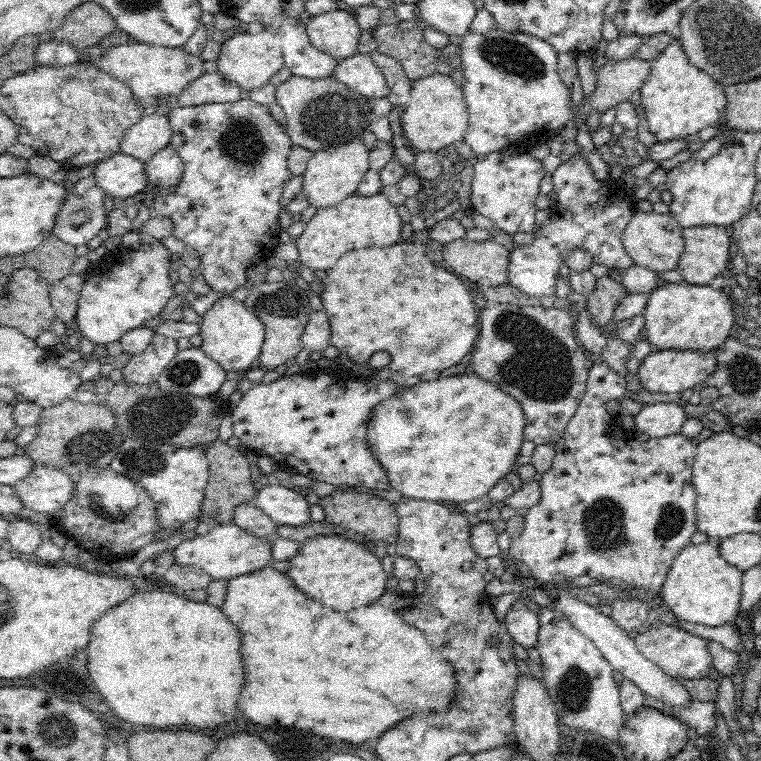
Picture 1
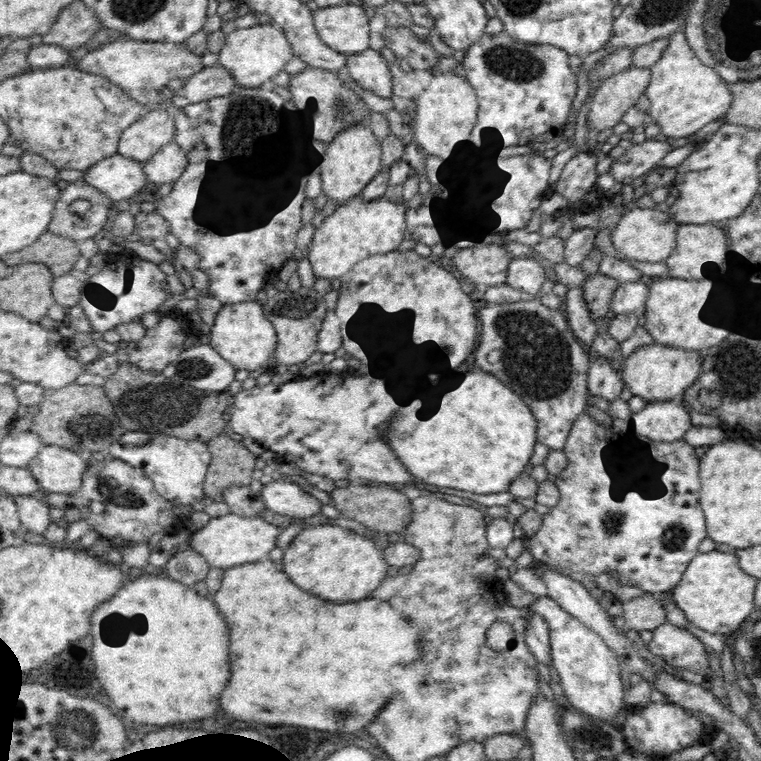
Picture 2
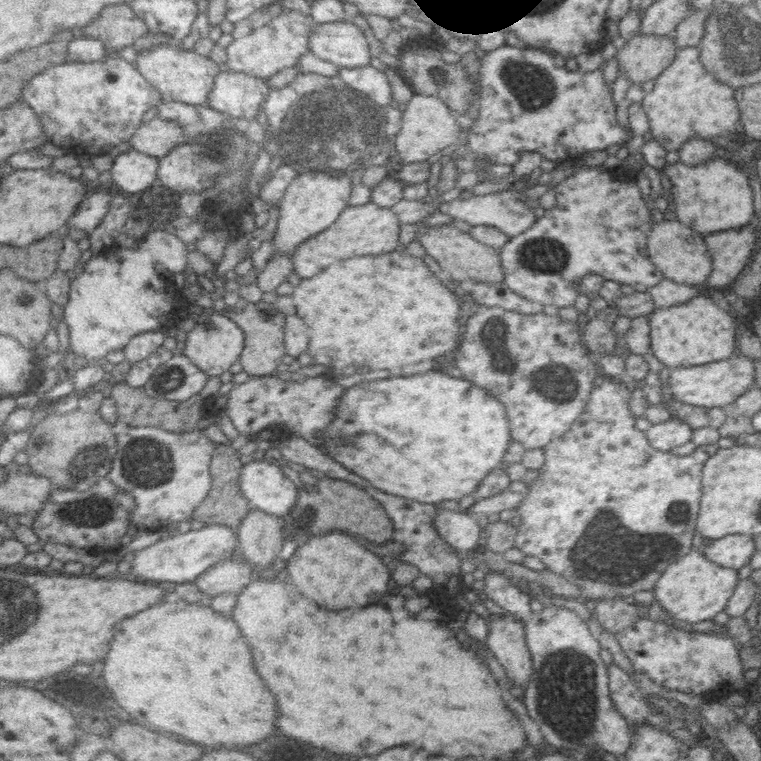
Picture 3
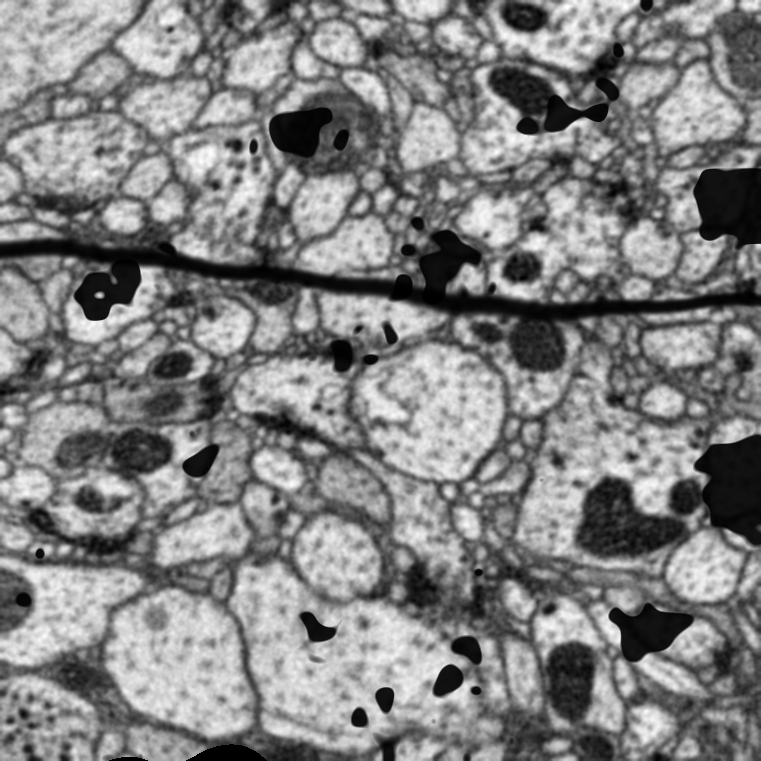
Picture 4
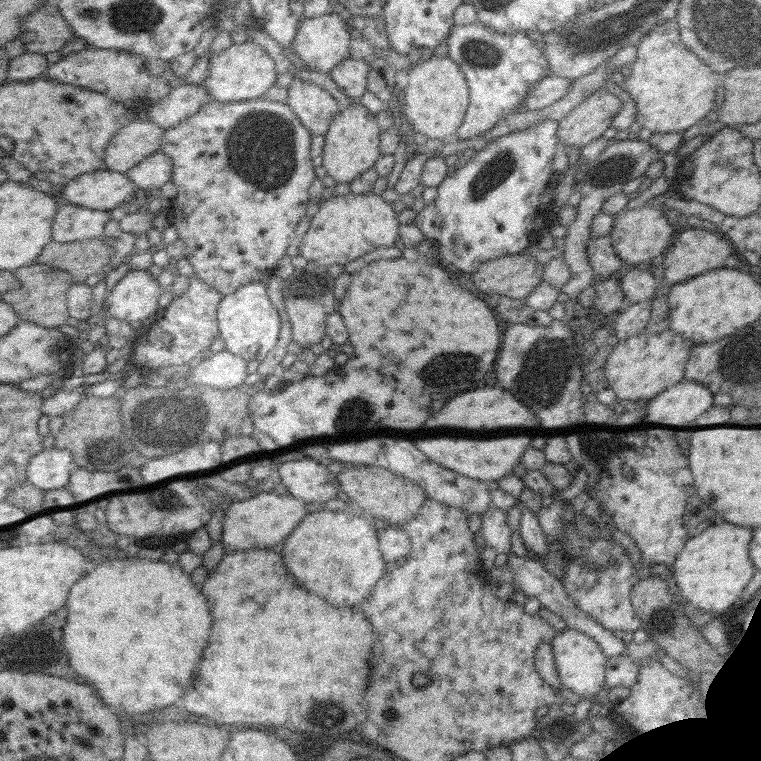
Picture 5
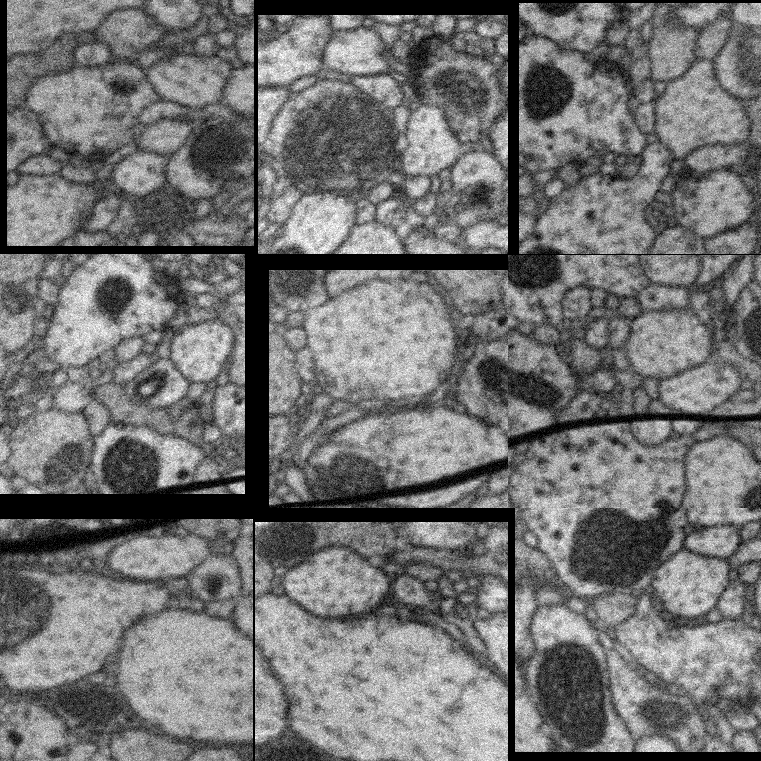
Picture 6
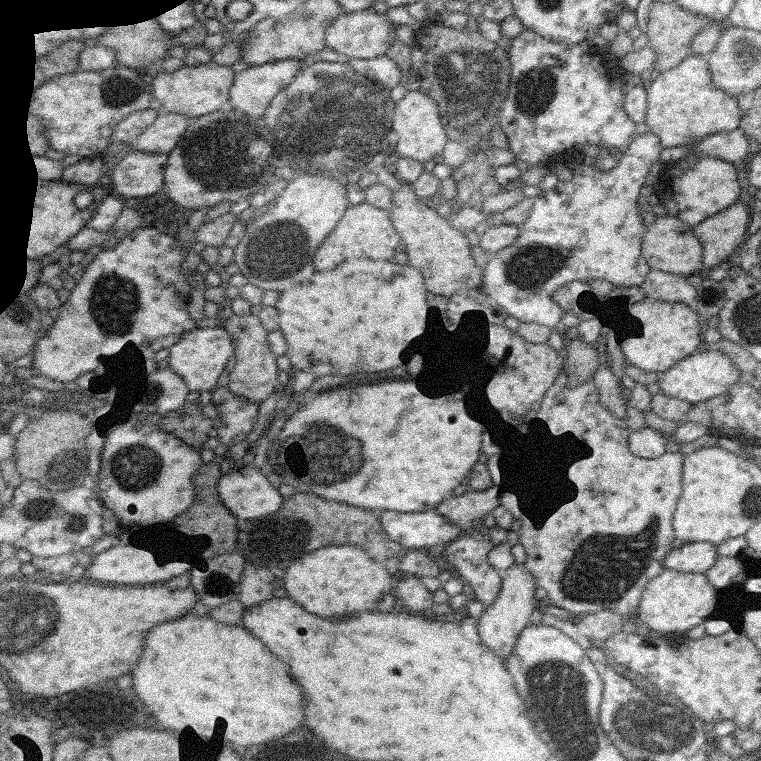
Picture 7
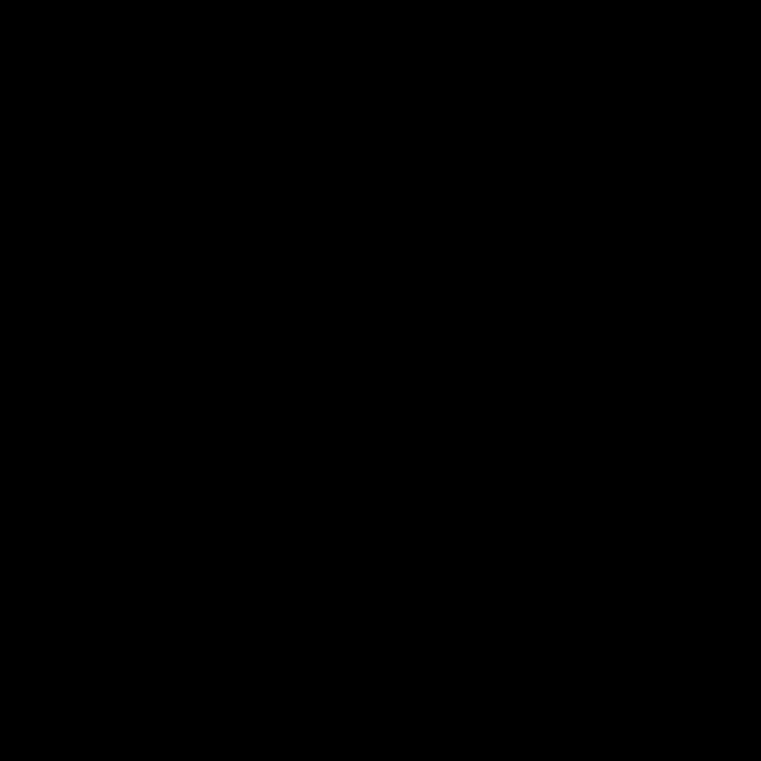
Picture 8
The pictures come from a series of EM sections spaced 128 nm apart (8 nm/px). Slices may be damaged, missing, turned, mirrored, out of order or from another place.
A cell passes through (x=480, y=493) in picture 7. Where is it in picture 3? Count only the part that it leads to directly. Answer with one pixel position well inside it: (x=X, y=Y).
(x=512, y=498)

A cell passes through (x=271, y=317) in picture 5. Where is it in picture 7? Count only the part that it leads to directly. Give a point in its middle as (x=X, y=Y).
(x=201, y=358)

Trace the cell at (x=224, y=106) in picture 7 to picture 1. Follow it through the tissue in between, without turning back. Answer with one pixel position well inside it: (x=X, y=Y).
(x=158, y=75)

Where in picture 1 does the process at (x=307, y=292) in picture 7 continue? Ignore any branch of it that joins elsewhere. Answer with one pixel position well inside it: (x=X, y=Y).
(x=393, y=299)

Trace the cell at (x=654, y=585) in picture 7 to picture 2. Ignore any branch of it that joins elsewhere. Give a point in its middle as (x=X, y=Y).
(x=717, y=596)

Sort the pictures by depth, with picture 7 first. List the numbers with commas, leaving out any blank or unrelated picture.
7, 6, 3, 4, 1, 2, 5

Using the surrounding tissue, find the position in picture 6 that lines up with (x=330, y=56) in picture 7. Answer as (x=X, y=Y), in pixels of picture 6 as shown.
(x=334, y=74)

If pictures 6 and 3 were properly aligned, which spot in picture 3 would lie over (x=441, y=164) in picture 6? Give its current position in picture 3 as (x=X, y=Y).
(x=436, y=154)

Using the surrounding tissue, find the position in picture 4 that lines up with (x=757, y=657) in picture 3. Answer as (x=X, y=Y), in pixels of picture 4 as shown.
(x=753, y=643)

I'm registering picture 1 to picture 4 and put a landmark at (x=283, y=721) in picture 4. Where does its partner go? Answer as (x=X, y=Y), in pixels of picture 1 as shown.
(x=286, y=710)

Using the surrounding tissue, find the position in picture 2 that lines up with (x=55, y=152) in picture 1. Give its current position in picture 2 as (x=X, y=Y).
(x=54, y=153)

